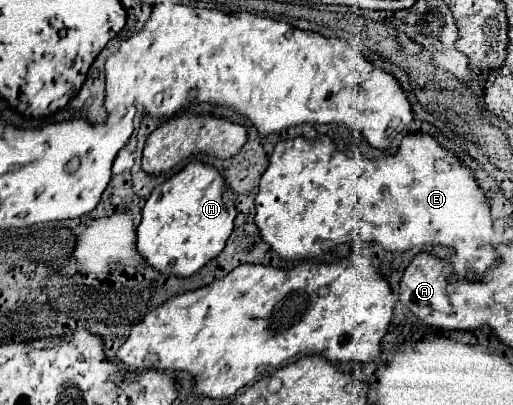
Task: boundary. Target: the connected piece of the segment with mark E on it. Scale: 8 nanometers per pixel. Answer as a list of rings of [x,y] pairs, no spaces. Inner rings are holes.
[[[423,134],[405,136],[395,156],[381,159],[363,155],[349,158],[323,136],[315,142],[309,142],[303,136],[279,142],[269,158],[265,174],[261,176],[255,208],[255,224],[261,238],[283,260],[317,258],[351,240],[375,242],[387,252],[405,252],[417,246],[447,248],[453,254],[463,256],[467,270],[475,272],[477,276],[485,274],[485,270],[497,258],[497,252],[491,246],[493,220],[487,198],[483,196],[469,168],[465,168],[451,152],[441,148],[437,140]]]

